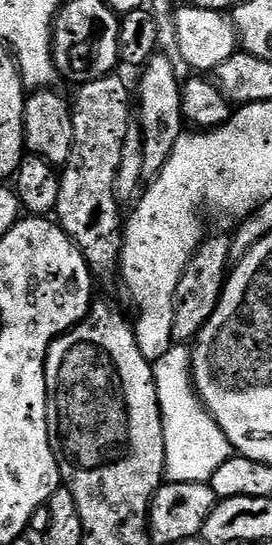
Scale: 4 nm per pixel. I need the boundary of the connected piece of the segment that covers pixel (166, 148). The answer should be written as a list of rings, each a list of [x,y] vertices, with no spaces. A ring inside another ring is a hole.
[[[158,53],[145,64],[141,75],[141,133],[143,143],[143,175],[146,180],[156,179],[175,149],[175,143],[186,126],[185,114],[181,111],[182,80],[177,80],[178,64]]]

